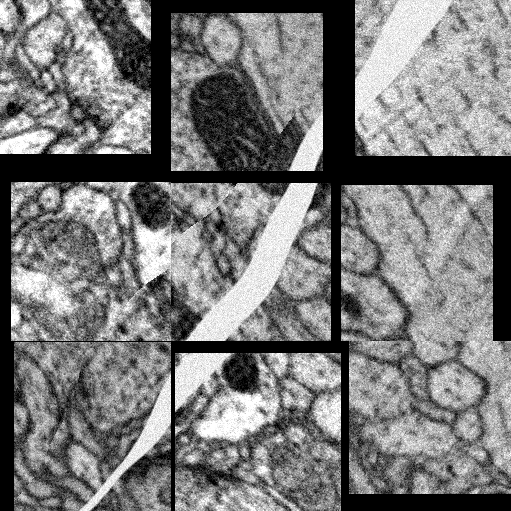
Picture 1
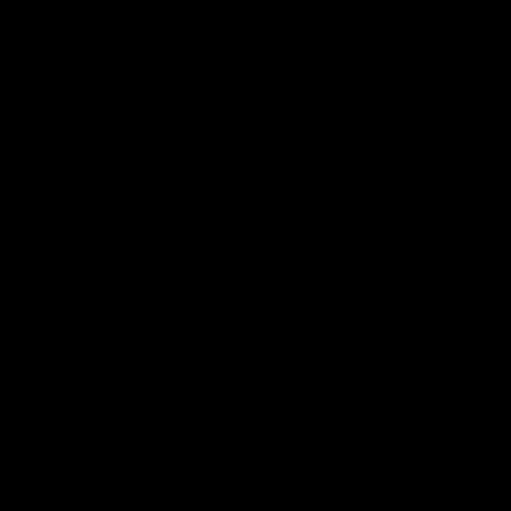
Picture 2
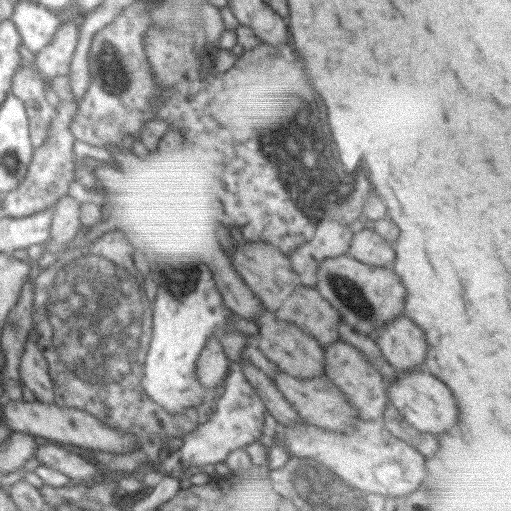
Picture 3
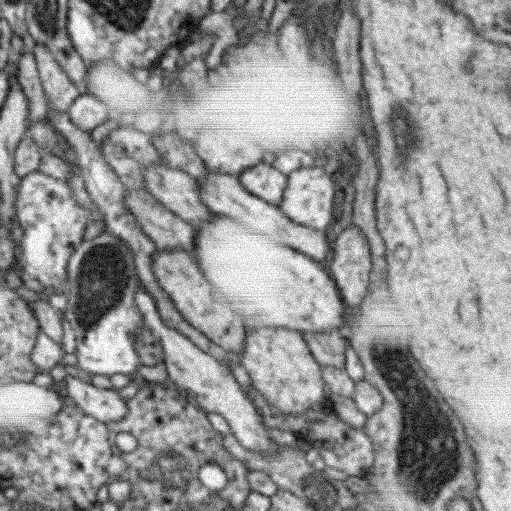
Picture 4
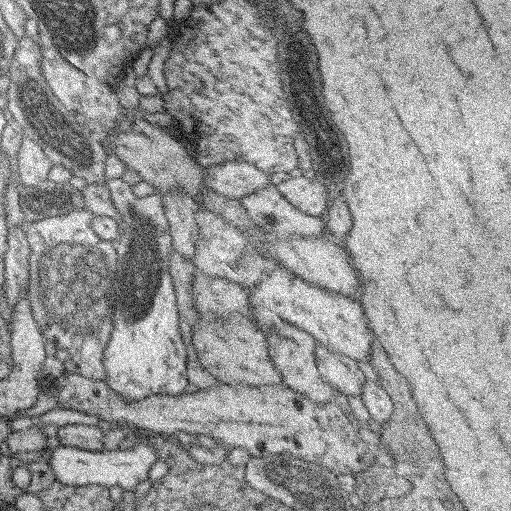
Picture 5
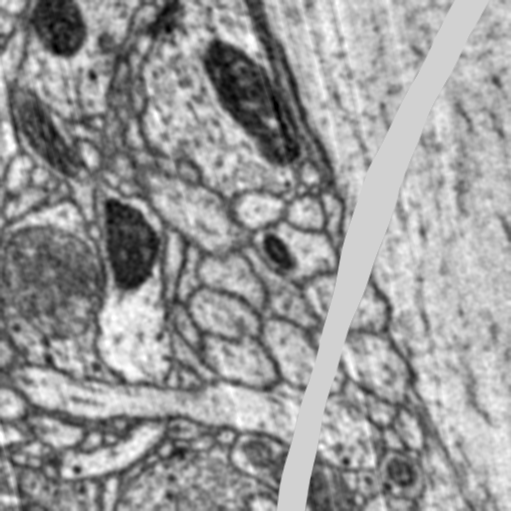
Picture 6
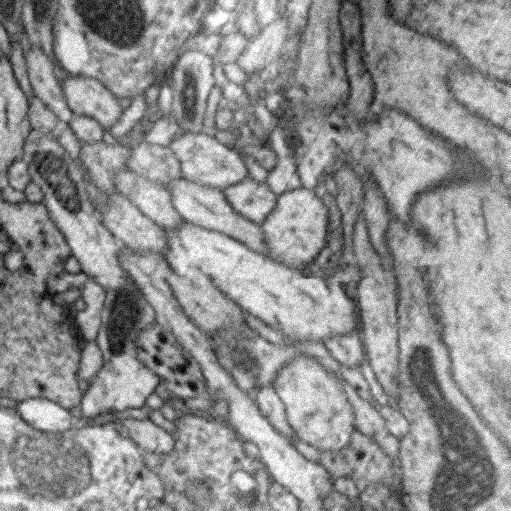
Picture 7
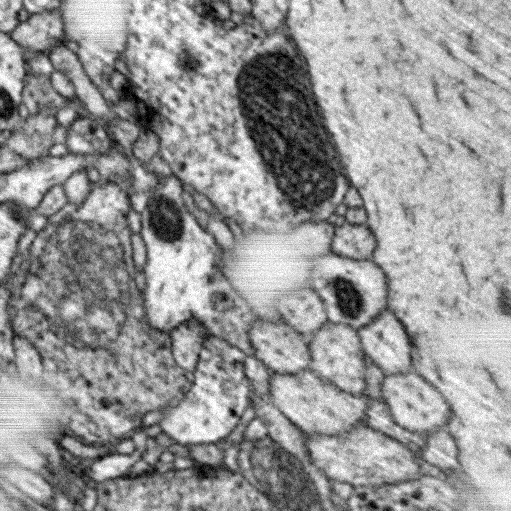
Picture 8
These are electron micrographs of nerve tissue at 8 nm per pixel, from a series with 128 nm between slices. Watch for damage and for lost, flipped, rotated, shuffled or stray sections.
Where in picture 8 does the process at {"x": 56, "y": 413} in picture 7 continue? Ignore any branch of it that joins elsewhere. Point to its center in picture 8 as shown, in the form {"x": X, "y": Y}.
{"x": 210, "y": 410}

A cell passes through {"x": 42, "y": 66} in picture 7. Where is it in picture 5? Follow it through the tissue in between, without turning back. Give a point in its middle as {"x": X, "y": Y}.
{"x": 33, "y": 165}

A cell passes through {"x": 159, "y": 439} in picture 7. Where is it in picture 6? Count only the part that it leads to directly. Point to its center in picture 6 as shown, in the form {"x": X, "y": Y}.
{"x": 47, "y": 429}

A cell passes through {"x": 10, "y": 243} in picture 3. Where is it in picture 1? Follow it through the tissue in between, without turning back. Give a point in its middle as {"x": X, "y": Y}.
{"x": 22, "y": 147}

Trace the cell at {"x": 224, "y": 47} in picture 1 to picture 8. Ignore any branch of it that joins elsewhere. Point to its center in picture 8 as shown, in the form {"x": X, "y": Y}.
{"x": 268, "y": 4}

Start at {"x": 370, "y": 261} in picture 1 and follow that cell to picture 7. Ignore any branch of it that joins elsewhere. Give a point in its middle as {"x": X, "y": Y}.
{"x": 294, "y": 233}

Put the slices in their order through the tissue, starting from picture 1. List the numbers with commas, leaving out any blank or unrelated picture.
1, 8, 3, 6, 5, 4, 7

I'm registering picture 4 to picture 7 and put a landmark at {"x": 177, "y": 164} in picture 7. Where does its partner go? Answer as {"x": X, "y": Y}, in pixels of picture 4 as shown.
{"x": 179, "y": 139}

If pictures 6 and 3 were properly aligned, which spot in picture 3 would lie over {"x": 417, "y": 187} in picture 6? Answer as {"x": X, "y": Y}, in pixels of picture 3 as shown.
{"x": 444, "y": 212}

